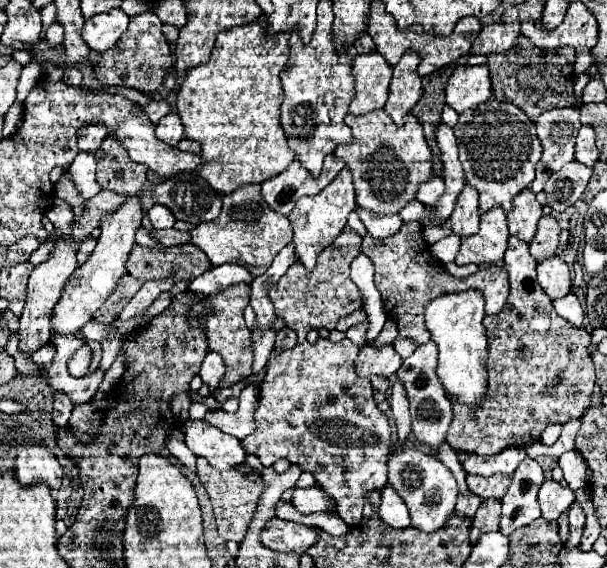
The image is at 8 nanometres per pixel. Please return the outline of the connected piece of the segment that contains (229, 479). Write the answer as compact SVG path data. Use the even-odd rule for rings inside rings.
M198 457L198 477L202 481L202 485L206 487L210 501L212 501L212 509L214 509L214 517L216 517L216 525L218 525L218 533L222 539L236 539L242 541L248 525L256 513L258 507L258 499L264 491L264 479L258 471L250 471L250 473L242 473L240 469L230 469L230 471L218 471L214 469L204 457Z

